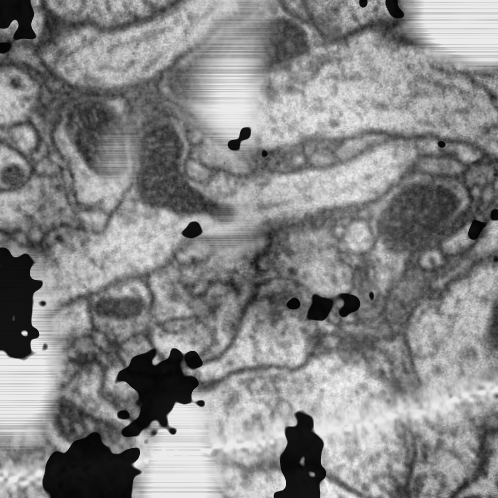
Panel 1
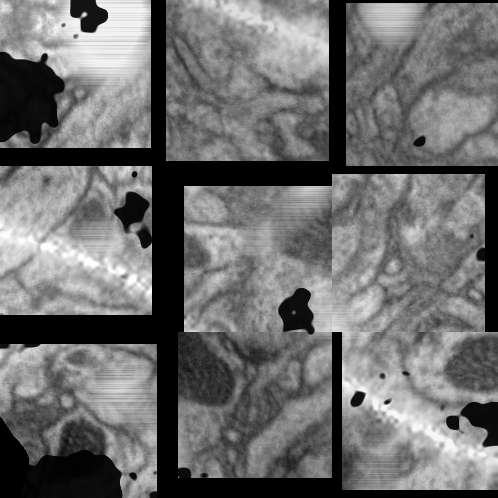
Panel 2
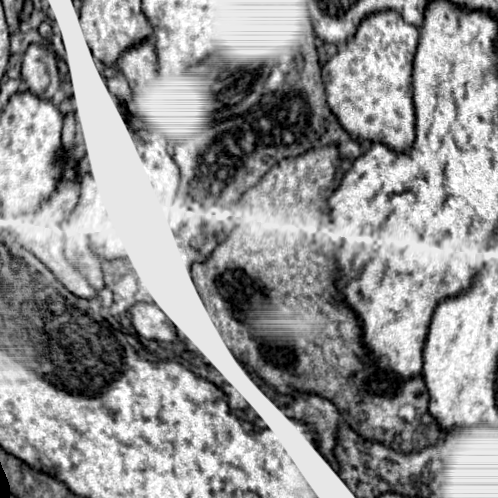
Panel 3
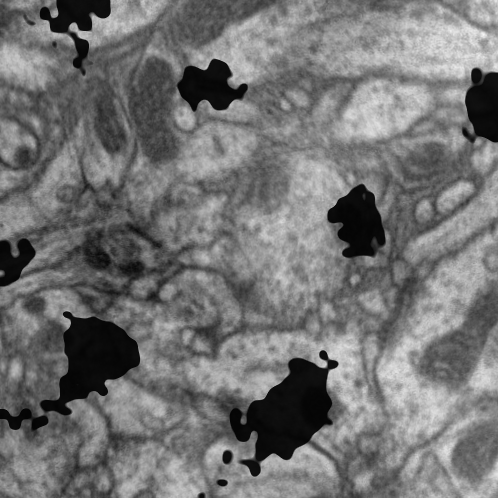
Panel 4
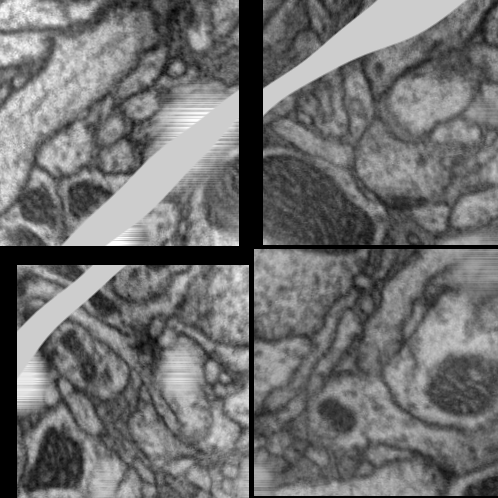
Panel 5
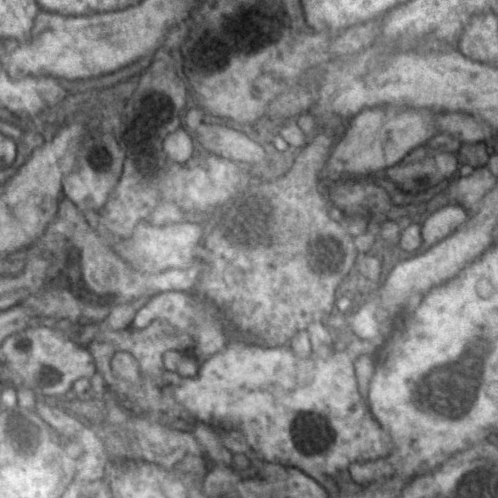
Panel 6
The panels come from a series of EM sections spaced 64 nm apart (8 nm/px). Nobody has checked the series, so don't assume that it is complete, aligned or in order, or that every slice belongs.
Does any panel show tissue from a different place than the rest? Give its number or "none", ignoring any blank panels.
3

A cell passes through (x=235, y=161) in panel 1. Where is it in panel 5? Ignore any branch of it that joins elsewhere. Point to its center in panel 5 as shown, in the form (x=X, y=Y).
(x=342, y=154)

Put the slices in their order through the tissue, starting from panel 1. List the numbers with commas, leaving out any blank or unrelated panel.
1, 4, 6, 2, 5

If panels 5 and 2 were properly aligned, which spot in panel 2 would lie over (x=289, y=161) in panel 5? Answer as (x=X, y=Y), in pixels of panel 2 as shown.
(x=331, y=193)

